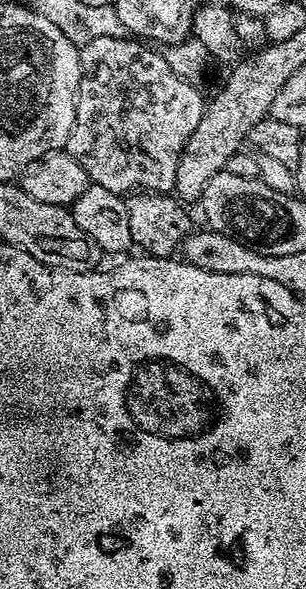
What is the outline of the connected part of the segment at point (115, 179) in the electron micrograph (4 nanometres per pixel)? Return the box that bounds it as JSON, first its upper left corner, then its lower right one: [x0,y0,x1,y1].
[64,36,204,193]

